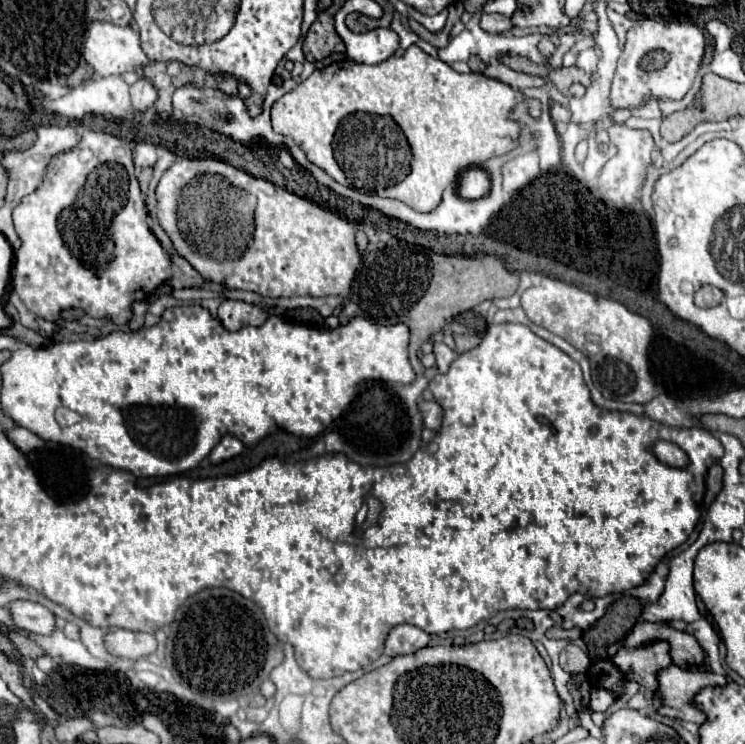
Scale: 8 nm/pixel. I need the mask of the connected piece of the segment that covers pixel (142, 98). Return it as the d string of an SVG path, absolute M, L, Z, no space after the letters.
M142 77L134 85L130 85L130 97L132 97L134 109L144 113L144 111L148 111L156 103L158 93L156 93L154 85L146 77Z

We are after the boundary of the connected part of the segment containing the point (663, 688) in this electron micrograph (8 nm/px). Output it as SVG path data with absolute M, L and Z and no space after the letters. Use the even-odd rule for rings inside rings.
M676 665L658 671L656 677L658 677L658 689L652 693L652 699L656 701L656 711L666 717L694 721L698 725L706 717L702 711L694 709L692 705L694 693L698 693L698 689L706 685L726 685L726 677L722 675L716 675L712 671L706 673L684 671Z

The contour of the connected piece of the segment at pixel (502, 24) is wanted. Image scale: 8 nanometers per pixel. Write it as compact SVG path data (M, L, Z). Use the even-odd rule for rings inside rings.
M484 13L482 19L480 19L480 27L488 33L502 33L506 29L512 27L510 19L504 17L504 15L498 15L498 13Z

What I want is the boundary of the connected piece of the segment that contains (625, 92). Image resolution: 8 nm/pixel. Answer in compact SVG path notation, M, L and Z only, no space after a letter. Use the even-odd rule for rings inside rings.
M644 19L640 25L628 31L626 45L622 49L622 57L618 61L618 69L612 81L610 103L614 107L634 109L644 99L640 97L668 97L682 99L686 91L692 87L696 71L700 67L704 55L704 33L692 23L660 23L654 19ZM654 51L666 51L666 65L658 69L646 69L642 61Z

